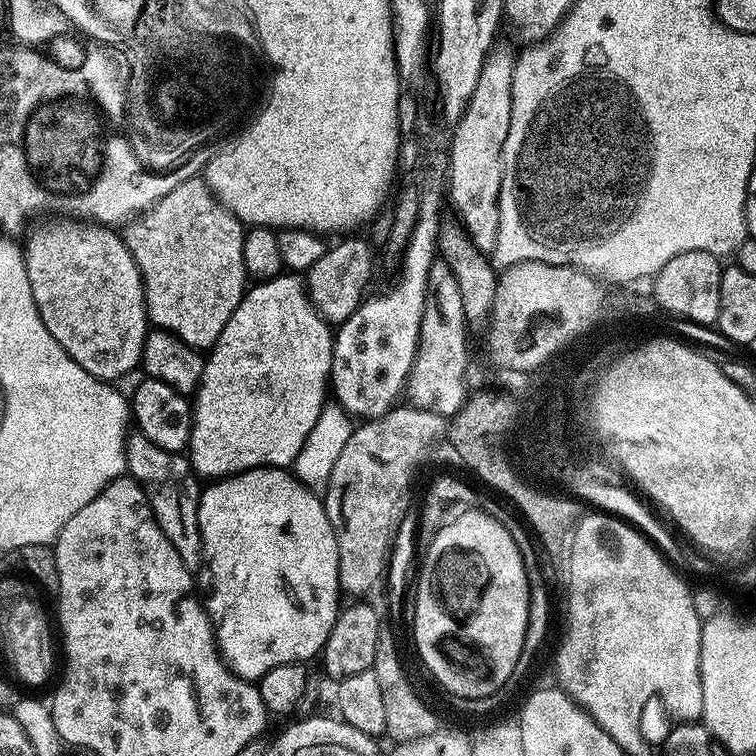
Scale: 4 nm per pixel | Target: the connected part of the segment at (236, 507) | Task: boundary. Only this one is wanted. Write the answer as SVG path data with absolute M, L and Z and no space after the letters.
M251 468L245 472L235 472L232 476L221 476L213 479L212 484L203 489L200 494L200 505L198 506L198 526L202 534L202 542L204 543L204 562L202 565L202 572L208 575L208 600L206 596L206 607L208 609L208 616L216 629L216 645L220 647L220 654L224 657L225 664L240 676L243 680L250 680L258 682L266 674L266 670L274 670L274 666L282 666L283 664L299 664L301 662L309 662L321 655L324 650L324 643L330 634L330 630L334 626L334 622L340 617L340 609L342 607L342 593L340 591L340 579L338 578L338 538L334 534L334 526L330 522L330 518L324 509L323 499L317 493L311 492L301 480L297 480L291 471L283 468Z

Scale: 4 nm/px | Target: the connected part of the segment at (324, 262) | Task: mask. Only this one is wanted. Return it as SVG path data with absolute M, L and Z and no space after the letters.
M344 240L333 248L332 245L325 247L322 258L318 258L318 262L314 262L314 266L310 266L306 273L306 287L312 297L312 304L319 309L325 320L336 326L343 324L346 318L350 318L350 314L354 314L354 310L358 310L360 301L369 291L368 283L371 280L372 248L364 240Z

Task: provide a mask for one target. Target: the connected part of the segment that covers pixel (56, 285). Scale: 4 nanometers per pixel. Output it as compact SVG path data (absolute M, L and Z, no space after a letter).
M72 222L69 228L57 232L36 232L28 242L28 252L23 253L24 265L30 278L30 290L38 306L38 314L54 334L58 346L94 378L120 382L123 376L141 367L144 343L150 331L148 307L144 301L144 276L138 270L130 250L124 245L119 231L93 223Z

